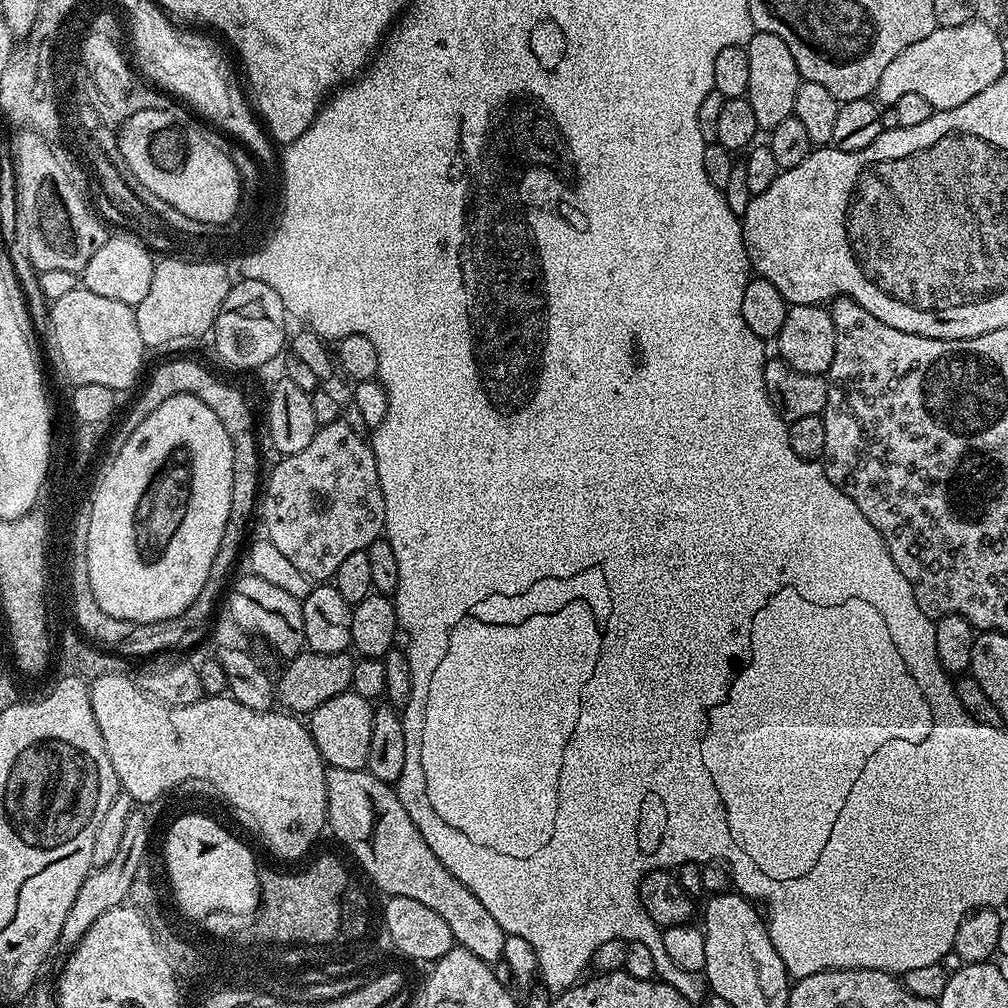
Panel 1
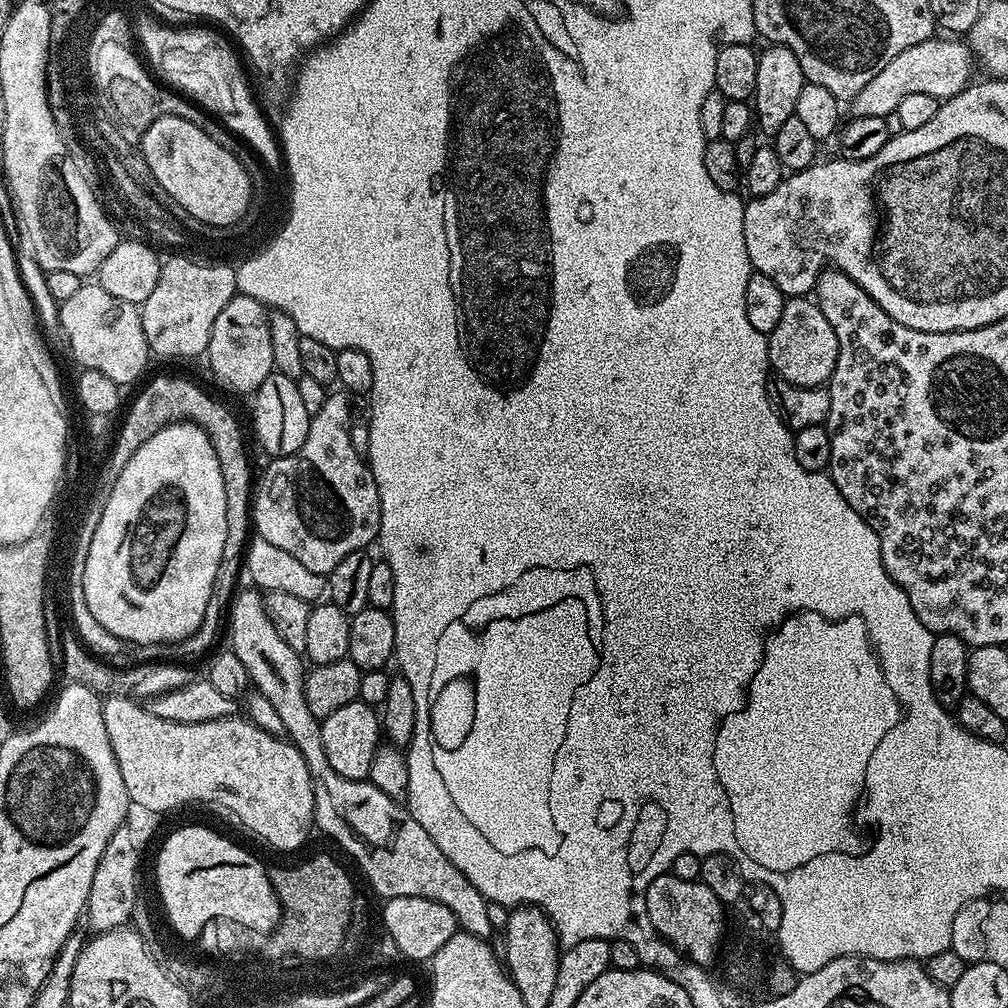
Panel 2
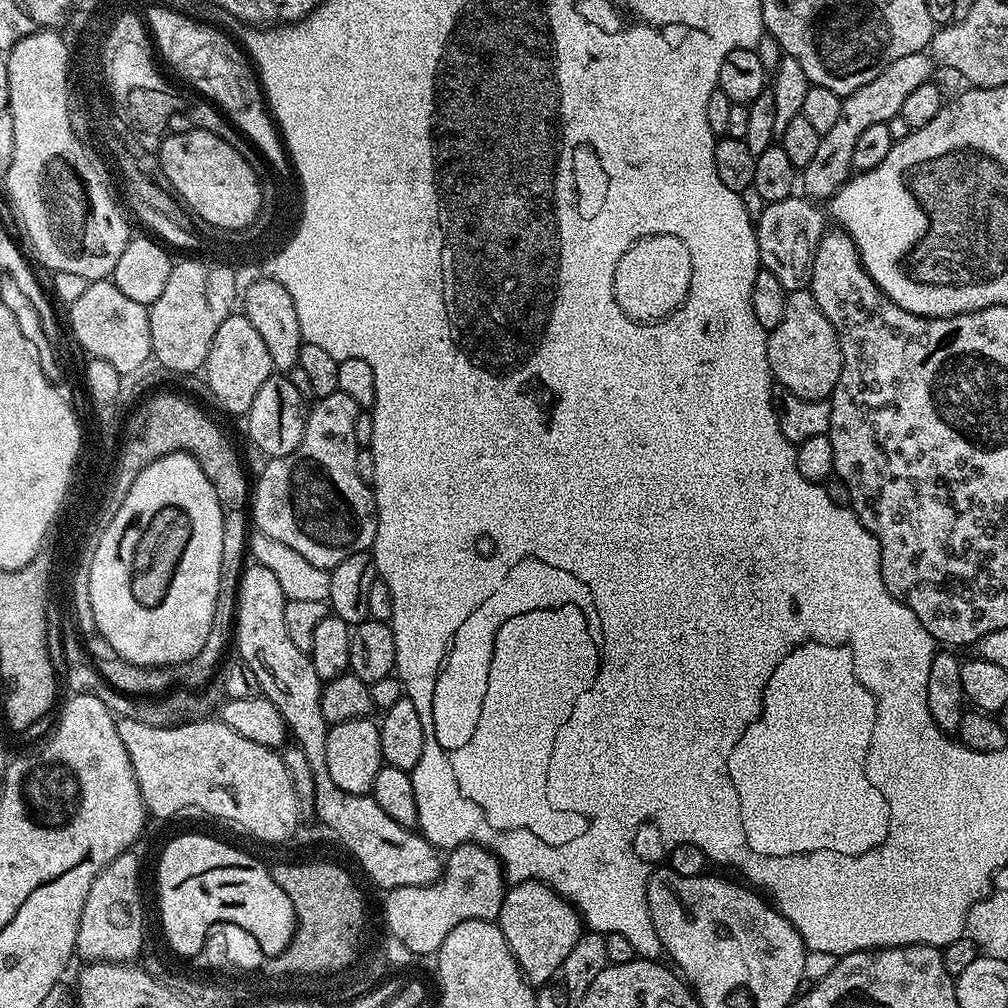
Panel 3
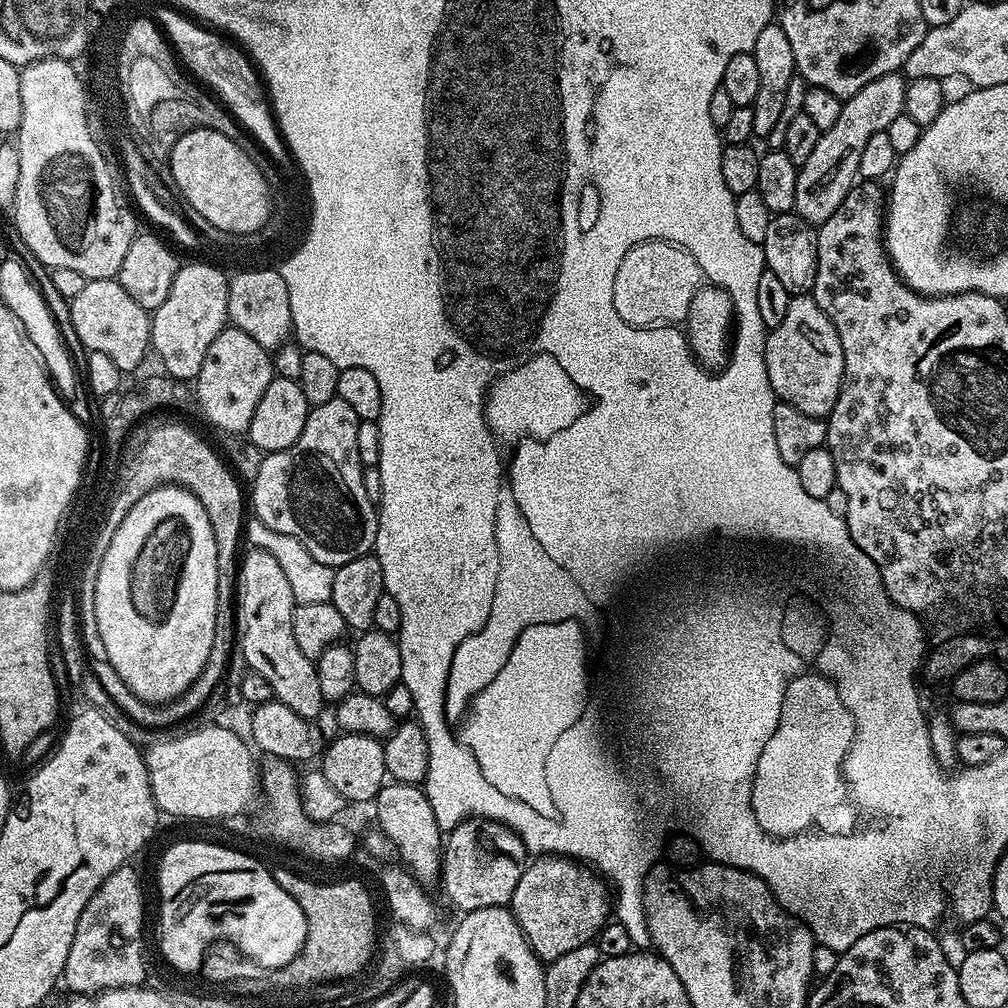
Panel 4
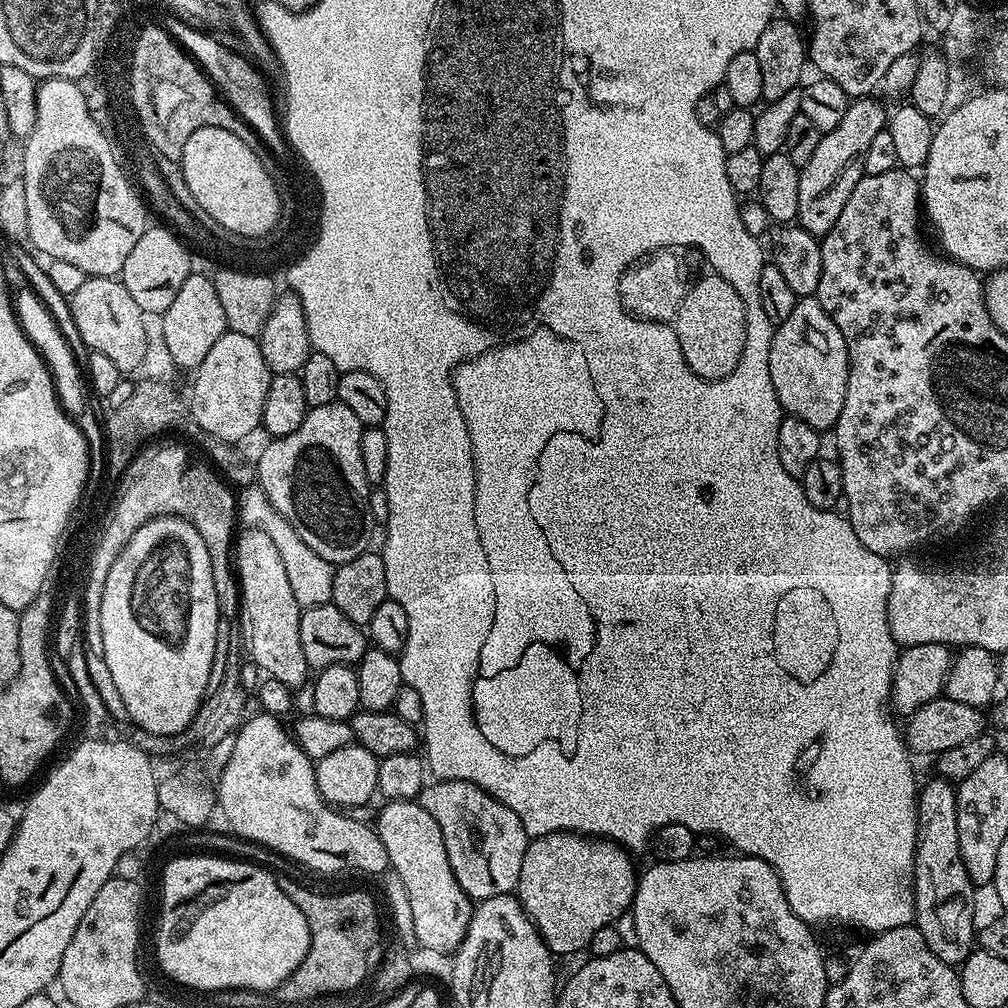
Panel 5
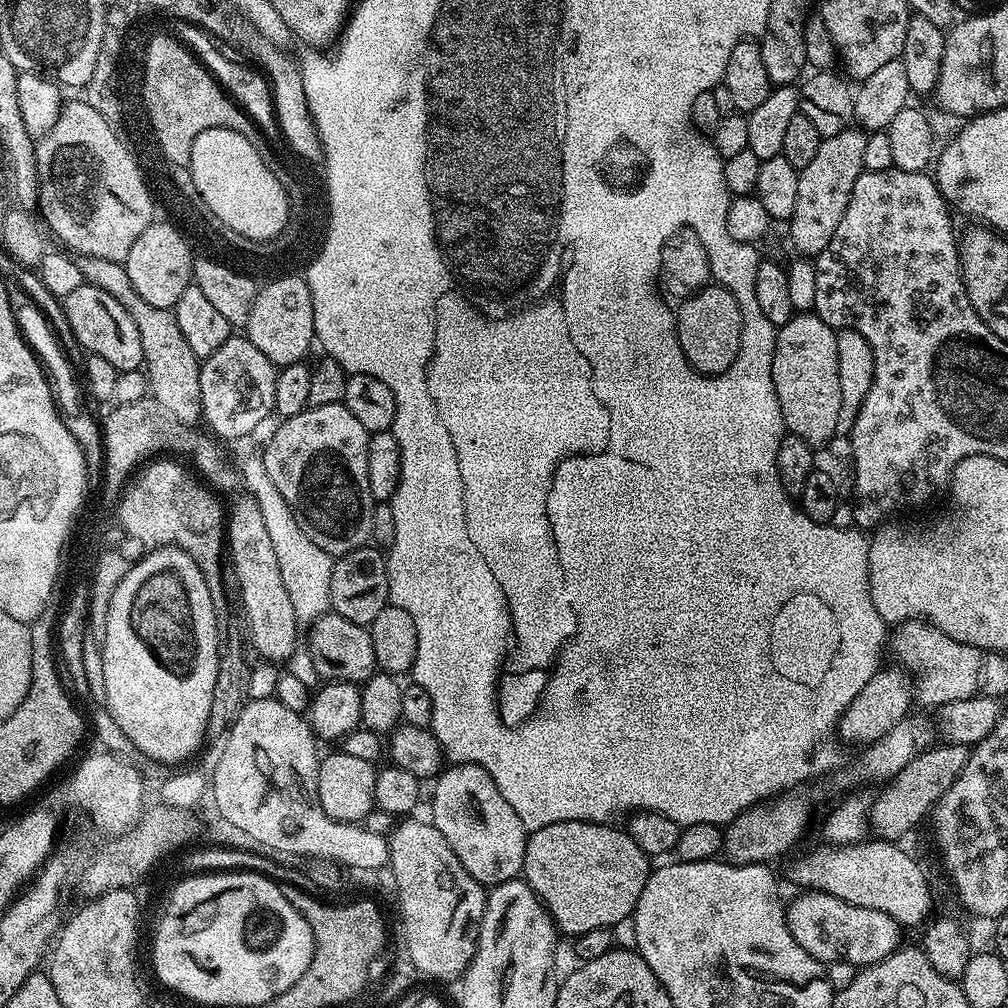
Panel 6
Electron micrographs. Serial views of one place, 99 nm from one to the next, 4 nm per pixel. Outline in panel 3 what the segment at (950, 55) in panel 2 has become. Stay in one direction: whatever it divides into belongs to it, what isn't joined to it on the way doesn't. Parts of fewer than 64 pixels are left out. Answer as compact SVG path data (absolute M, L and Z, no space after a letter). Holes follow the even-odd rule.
M924 52L906 54L898 58L898 62L890 62L878 78L866 82L866 86L858 86L850 95L843 97L842 115L831 130L820 137L818 150L813 160L802 170L802 192L805 197L813 201L827 201L853 175L852 159L854 145L858 142L858 134L866 130L866 126L887 124L888 120L900 115L902 102L910 98L911 92L918 90L918 86L929 83L933 79L934 64Z

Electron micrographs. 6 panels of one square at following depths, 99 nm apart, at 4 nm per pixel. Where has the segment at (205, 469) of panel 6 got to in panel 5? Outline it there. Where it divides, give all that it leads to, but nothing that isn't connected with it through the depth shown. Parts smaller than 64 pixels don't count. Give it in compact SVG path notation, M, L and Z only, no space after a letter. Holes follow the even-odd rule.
M137 379L130 395L119 407L107 409L106 416L108 417L102 420L102 429L106 437L106 468L109 473L122 473L141 445L163 437L160 436L163 432L185 432L188 436L196 436L197 442L204 447L203 455L211 461L215 471L222 474L229 485L241 489L251 488L257 483L255 463L251 459L248 461L239 452L236 444L228 444L225 440L200 431L196 421L192 419L189 401L185 397L183 400L170 385L163 384L160 380Z

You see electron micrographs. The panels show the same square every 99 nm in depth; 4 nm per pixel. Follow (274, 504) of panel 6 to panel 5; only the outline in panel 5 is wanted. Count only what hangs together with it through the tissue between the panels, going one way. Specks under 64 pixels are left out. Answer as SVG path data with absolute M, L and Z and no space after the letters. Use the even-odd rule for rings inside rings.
M259 486L239 489L238 520L241 525L249 528L266 530L266 535L274 542L274 547L282 558L286 578L290 581L290 590L294 590L294 598L298 598L301 606L325 603L326 572L324 576L324 568L326 569L326 561L318 554L314 554L314 550L310 550L310 546L302 542L302 538L298 538L298 530L294 530L294 526L290 526L290 522L286 522L286 518L282 518L278 510L274 510L270 498L266 498L266 494Z

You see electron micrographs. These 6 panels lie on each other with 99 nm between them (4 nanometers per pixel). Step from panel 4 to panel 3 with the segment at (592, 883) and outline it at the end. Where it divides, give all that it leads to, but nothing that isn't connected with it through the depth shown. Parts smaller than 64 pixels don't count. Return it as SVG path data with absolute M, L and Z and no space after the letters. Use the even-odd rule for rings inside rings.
M524 880L521 884L512 884L505 891L498 923L525 980L533 986L543 986L551 982L558 966L566 962L566 954L574 950L582 934L582 917L576 911L576 905L564 900L549 884L542 884L539 880Z

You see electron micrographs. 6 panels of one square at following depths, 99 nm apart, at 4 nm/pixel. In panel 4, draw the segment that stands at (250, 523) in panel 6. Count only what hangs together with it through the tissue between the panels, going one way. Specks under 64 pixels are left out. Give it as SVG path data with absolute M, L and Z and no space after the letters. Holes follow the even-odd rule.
M252 548L245 556L243 553L238 564L235 590L238 647L245 654L249 669L262 674L262 678L266 678L266 682L270 682L270 690L275 699L285 703L302 718L315 721L318 717L316 715L326 708L326 702L322 698L322 689L318 687L318 674L314 661L306 658L306 654L302 654L302 650L298 650L298 641L294 639L292 615L296 605L296 599L290 590L290 581L286 578L282 566L278 566L278 561L272 555L266 554L266 550L261 548Z

